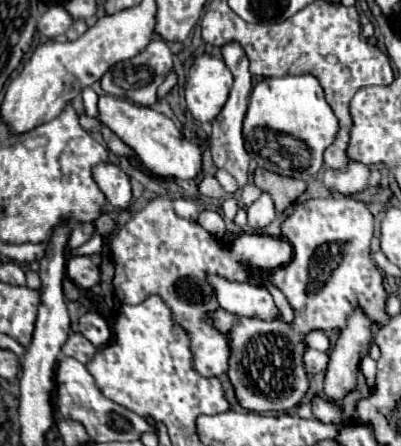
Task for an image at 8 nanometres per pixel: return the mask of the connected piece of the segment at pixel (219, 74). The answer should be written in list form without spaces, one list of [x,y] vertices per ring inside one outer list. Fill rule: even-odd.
[[[209,53],[197,55],[185,85],[185,99],[191,115],[201,123],[213,121],[229,97],[231,85],[233,75],[223,59]]]

